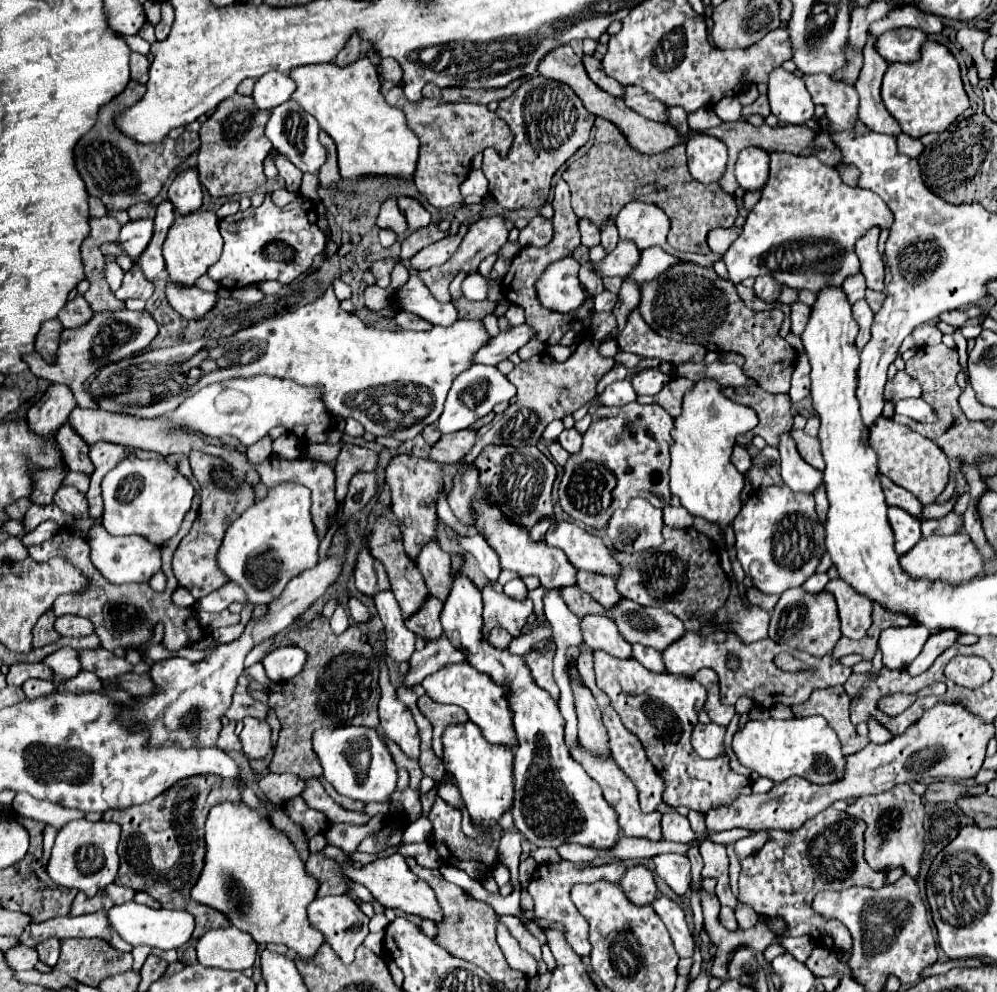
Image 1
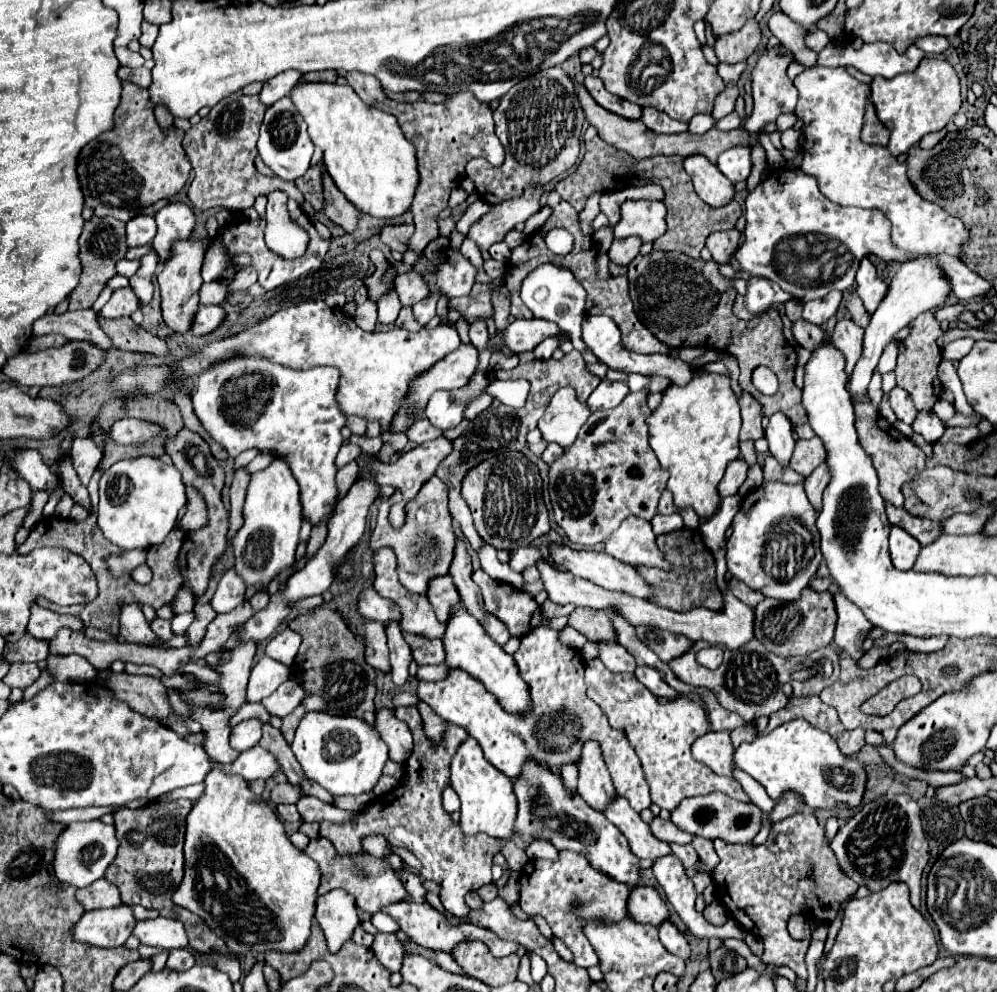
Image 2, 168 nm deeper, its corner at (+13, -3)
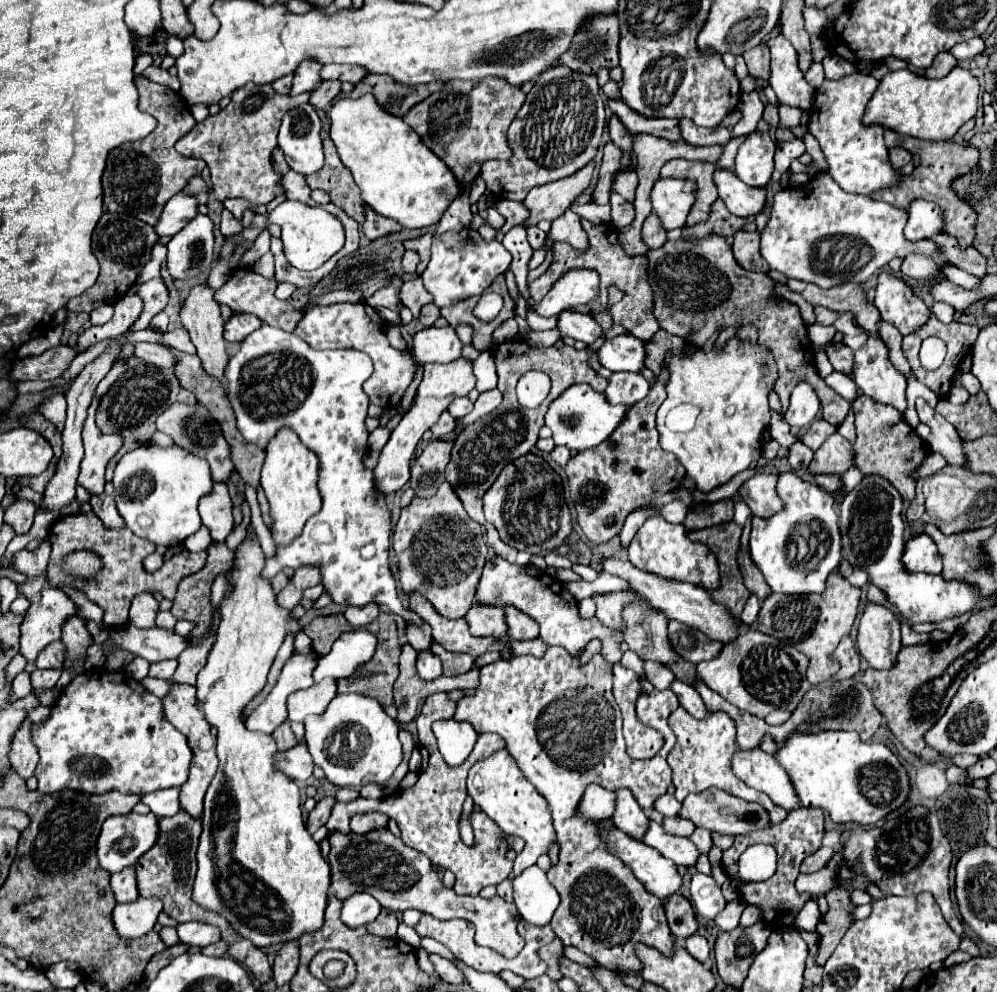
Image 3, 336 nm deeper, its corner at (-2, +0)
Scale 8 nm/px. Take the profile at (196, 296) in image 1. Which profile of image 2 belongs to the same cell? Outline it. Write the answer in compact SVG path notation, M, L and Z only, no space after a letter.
M200 306L196 314L196 322L192 326L194 336L206 336L214 332L226 320L226 312L222 306Z

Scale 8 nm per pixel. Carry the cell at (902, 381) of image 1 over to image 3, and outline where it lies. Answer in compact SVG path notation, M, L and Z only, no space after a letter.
M917 399L915 401L917 413L921 423L931 427L931 435L927 439L929 449L933 453L941 453L949 465L963 465L965 457L961 451L961 437L957 435L955 427L951 423L947 423L925 399Z

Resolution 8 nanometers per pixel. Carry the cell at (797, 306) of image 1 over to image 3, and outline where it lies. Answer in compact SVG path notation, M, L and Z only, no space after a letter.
M829 341L825 345L825 351L827 351L827 357L833 365L835 371L841 371L841 373L851 373L851 367L853 367L853 351L849 349L849 345L845 345L843 341L835 343L835 341Z

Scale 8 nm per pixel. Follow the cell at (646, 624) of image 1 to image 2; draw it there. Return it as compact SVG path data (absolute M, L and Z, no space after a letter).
M638 626L636 628L636 634L664 662L670 662L670 660L682 656L694 644L690 638L686 638L682 634L674 634L674 632L660 630L660 628L652 628L652 626Z

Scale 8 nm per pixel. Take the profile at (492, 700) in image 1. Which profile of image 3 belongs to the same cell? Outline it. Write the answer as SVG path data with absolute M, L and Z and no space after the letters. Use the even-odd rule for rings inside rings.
M547 647L543 657L533 655L514 656L511 661L495 661L489 665L483 665L479 669L479 685L475 687L473 695L465 695L457 701L455 719L457 721L469 721L477 733L493 731L503 737L507 751L513 755L517 767L523 771L527 781L535 785L535 789L547 799L549 809L553 813L553 827L557 831L557 843L561 847L559 861L547 871L549 883L557 889L561 903L555 909L555 915L551 919L551 927L555 935L563 941L563 945L575 945L579 951L593 957L603 967L621 973L621 971L639 971L641 963L635 957L633 945L645 943L651 945L665 955L671 953L671 931L667 927L667 919L663 913L663 901L639 883L639 879L613 855L607 853L605 845L597 837L597 827L591 819L575 819L575 809L581 801L581 795L589 783L597 783L605 789L629 789L637 803L649 811L653 811L655 801L665 795L667 787L671 785L671 767L667 765L665 757L675 745L675 735L667 725L667 717L679 707L679 699L673 695L673 691L659 691L643 697L645 709L641 715L653 715L653 729L657 729L663 735L663 747L659 753L651 759L631 759L625 751L625 741L621 735L621 713L619 707L611 695L613 675L611 665L597 653L593 655L585 665L581 663L583 653L571 655L563 647ZM559 699L559 715L555 713L555 701ZM649 705L653 709L649 709ZM547 713L547 725L541 725L541 717Z

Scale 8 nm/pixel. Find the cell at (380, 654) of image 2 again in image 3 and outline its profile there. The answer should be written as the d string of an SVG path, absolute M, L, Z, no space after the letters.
M411 645L401 647L399 655L399 677L393 687L393 697L397 705L397 721L407 723L417 717L417 707L427 698L438 692L450 692L451 689L473 689L479 683L479 669L457 677L440 676L432 681L421 681L415 669L417 651Z

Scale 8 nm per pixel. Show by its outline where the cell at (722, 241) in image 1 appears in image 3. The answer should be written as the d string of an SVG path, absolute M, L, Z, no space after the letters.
M737 231L731 247L733 247L733 255L735 255L737 263L743 269L761 271L761 273L769 271L767 261L759 253L759 233L757 231L753 231L753 233L749 233L749 231Z

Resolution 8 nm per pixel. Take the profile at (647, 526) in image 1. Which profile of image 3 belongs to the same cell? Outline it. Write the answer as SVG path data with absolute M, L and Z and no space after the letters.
M649 517L641 525L637 535L629 543L629 561L643 571L651 571L667 579L703 585L707 589L719 587L719 569L717 569L715 555L709 553L709 549L703 543L689 541L687 529L683 525L667 523L663 517Z

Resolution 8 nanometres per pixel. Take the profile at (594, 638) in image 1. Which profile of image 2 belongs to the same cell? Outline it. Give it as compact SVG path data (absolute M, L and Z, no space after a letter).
M600 642L598 648L600 648L600 660L608 670L630 672L630 674L636 670L636 660L624 646L614 642Z

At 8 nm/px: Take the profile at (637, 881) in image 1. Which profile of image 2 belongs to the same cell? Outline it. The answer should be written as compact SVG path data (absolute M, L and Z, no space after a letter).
M636 886L628 900L630 918L640 924L660 926L670 918L666 902L660 898L656 888L650 886Z

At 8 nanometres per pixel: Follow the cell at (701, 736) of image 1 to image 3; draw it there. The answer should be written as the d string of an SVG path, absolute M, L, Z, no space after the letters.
M759 747L751 751L737 749L731 759L731 769L749 787L767 793L775 805L787 811L797 805L797 793L785 769L775 763L773 755L761 751Z

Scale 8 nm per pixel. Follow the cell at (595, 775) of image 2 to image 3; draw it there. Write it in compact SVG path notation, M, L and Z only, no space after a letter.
M619 789L613 791L615 793L615 813L613 813L613 823L629 833L635 839L641 839L643 833L647 831L647 817L643 813L643 809L639 807L639 803L635 801L635 797L631 795L631 791L627 789Z

